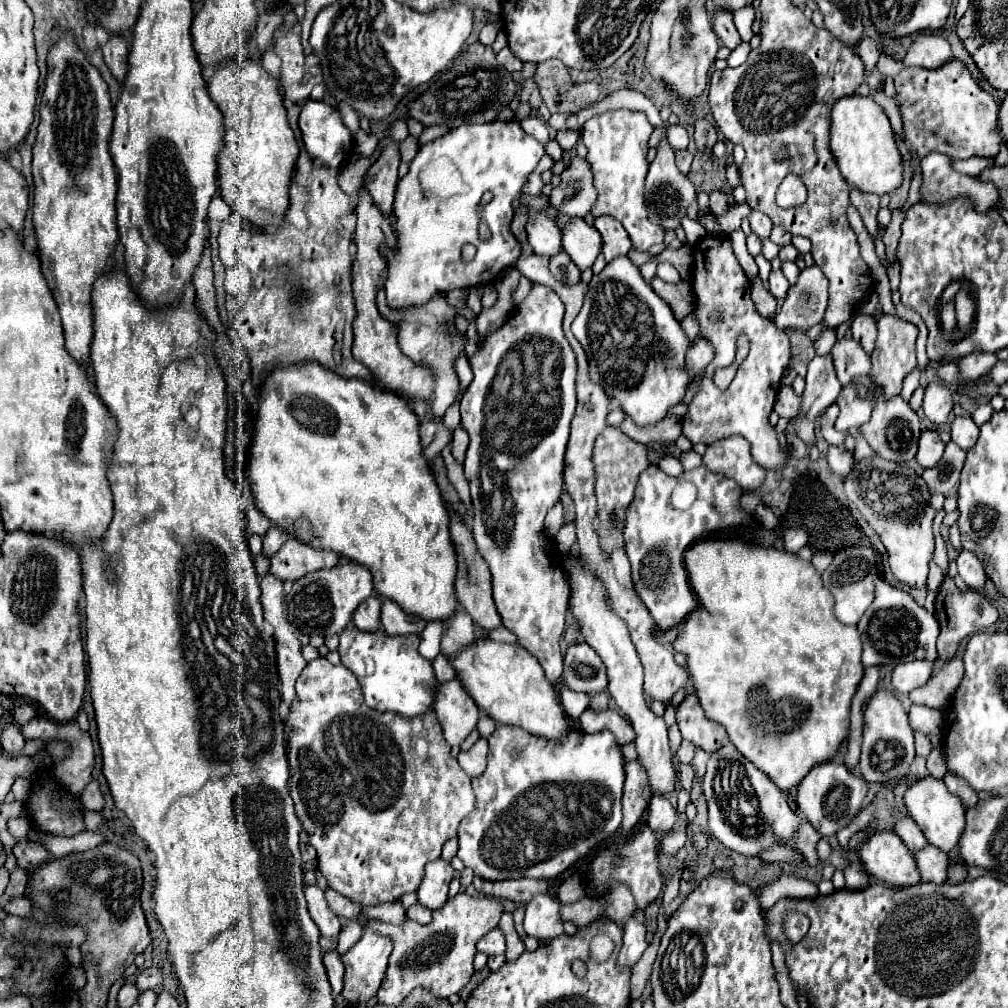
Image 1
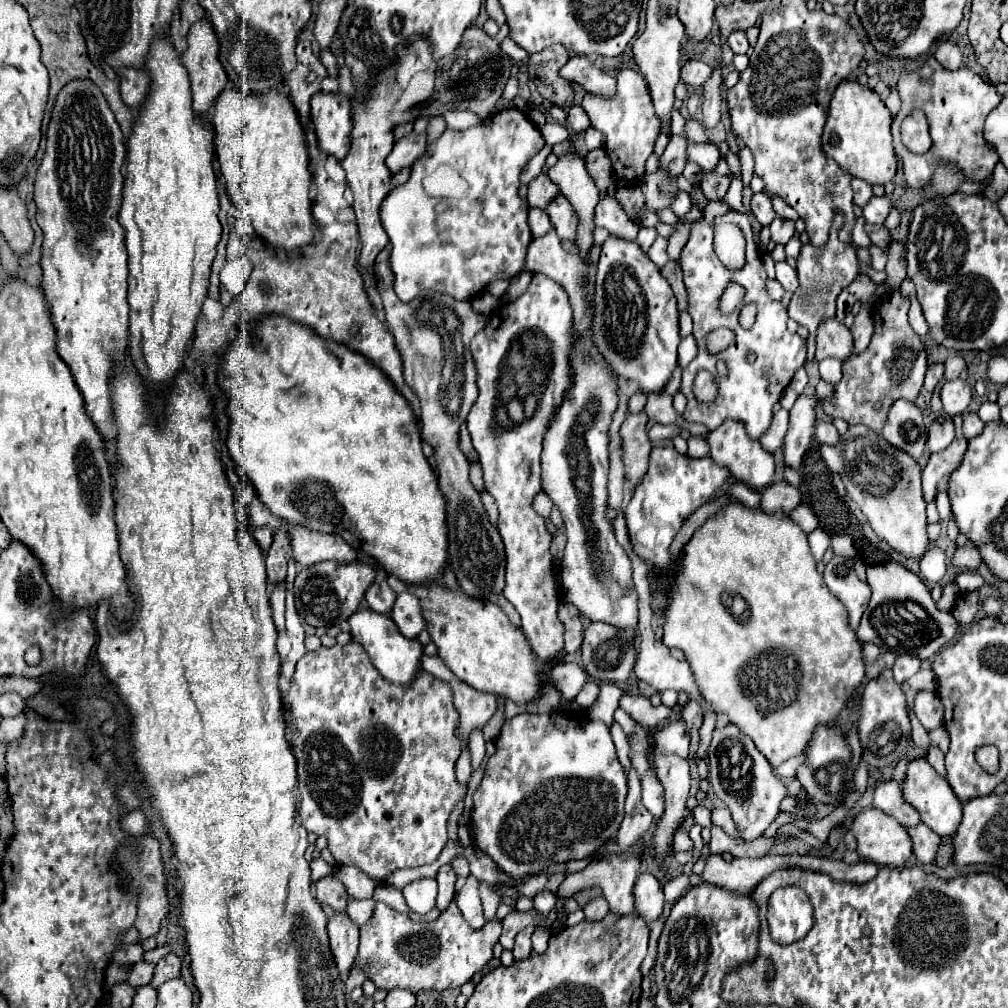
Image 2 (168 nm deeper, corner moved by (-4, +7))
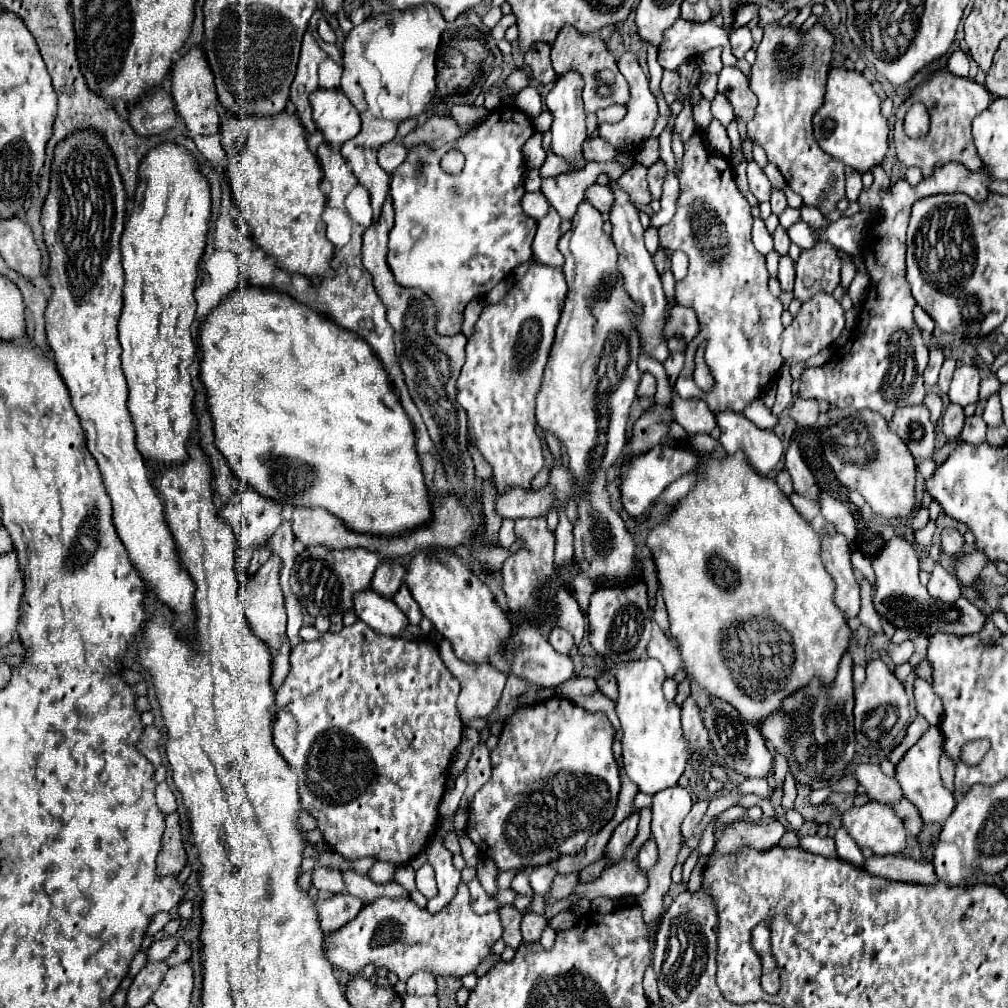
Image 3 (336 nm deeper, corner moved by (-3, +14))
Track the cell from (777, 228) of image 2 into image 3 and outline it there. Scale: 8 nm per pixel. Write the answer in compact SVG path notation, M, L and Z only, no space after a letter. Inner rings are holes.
M771 190L771 208L773 208L773 214L781 214L785 208L787 208L787 200L785 200L785 194L781 190Z

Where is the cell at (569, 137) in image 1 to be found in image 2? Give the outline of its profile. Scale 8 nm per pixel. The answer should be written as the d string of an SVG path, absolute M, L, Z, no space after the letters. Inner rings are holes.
M574 105L574 107L570 107L566 123L568 123L568 127L570 127L574 133L584 133L584 131L590 127L588 115L584 113L584 109L582 109L580 105Z

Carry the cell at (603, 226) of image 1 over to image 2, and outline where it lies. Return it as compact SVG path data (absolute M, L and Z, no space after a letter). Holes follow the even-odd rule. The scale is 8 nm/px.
M610 195L602 197L600 203L596 205L594 223L608 229L610 235L624 239L624 241L634 241L638 235L638 225L634 221L630 221L624 207Z

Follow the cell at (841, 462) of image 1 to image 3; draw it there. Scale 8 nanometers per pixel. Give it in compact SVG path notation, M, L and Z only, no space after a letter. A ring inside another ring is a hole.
M797 398L791 408L789 408L791 418L799 424L799 426L815 426L817 424L817 416L819 416L819 406L815 400L803 400Z

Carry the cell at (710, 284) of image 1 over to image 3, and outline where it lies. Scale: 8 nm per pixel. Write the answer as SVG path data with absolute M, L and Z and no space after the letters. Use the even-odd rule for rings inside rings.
M699 128L685 142L677 178L681 188L677 212L669 224L659 228L659 244L669 250L683 250L689 256L689 272L675 284L675 298L677 304L697 312L701 330L697 338L687 344L685 366L675 382L675 392L681 398L705 400L715 414L729 408L741 412L749 402L761 396L783 366L779 354L783 306L767 288L769 272L765 268L765 256L759 254L751 242L751 206L735 184L733 166L727 158L705 146ZM703 342L703 358L715 380L709 392L703 392L693 380L695 352Z

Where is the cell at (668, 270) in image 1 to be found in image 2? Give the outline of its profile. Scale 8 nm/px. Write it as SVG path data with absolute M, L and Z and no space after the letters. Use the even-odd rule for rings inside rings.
M658 237L658 239L654 241L654 245L648 249L648 257L650 257L650 261L652 261L658 269L662 269L662 267L670 261L670 257L668 257L668 253L666 253L666 245L668 245L668 241L666 241L664 237Z

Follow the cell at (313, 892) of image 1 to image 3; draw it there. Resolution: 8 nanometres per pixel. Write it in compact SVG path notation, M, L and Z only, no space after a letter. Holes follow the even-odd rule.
M315 868L313 870L313 886L317 890L327 890L331 894L339 894L345 892L345 884L343 884L343 876L339 870L335 868Z

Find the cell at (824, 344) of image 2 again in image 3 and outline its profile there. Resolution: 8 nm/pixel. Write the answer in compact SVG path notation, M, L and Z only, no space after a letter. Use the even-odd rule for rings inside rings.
M815 294L811 300L803 302L793 322L783 330L781 334L781 356L785 358L785 364L797 364L811 356L815 356L819 350L831 346L839 334L845 328L845 310L831 294Z

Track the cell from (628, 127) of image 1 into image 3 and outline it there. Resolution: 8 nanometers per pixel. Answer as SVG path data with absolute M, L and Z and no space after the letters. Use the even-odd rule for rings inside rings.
M625 52L617 60L617 66L619 66L619 72L625 76L625 80L629 82L629 88L631 88L631 102L627 102L627 116L617 124L597 124L597 134L599 134L599 138L603 138L611 146L615 146L617 150L633 152L635 146L639 146L645 138L651 136L651 130L653 130L653 124L655 124L655 118L657 118L657 98L649 90L649 80L647 80L645 72L641 70L635 52Z

